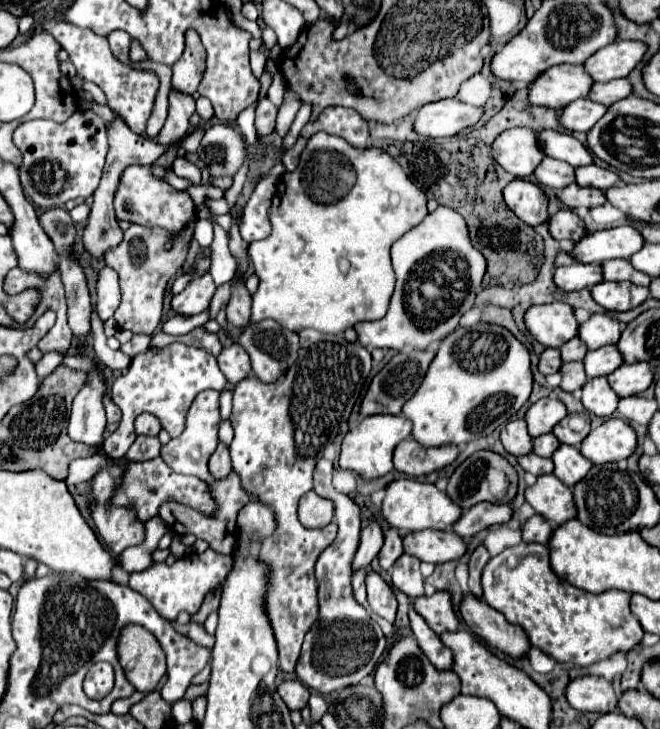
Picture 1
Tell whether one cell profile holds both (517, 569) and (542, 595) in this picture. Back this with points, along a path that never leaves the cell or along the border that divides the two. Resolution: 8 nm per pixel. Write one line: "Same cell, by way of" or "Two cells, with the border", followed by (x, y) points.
Same cell, by way of (527, 584)

